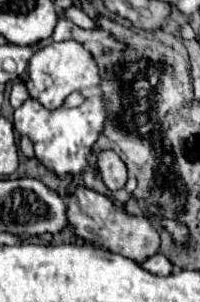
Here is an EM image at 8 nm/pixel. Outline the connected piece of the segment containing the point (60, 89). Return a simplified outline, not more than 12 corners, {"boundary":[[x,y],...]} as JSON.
{"boundary":[[78,42],[30,58],[24,86],[44,108],[98,86],[98,66]]}

